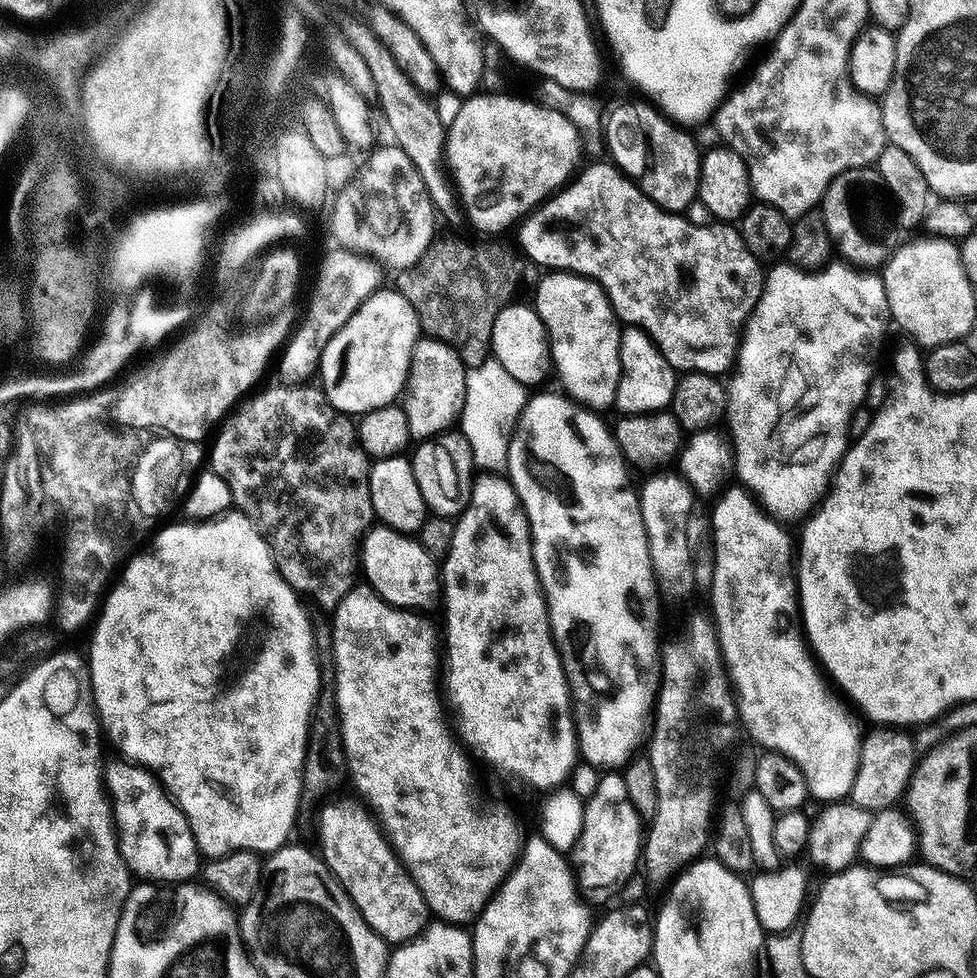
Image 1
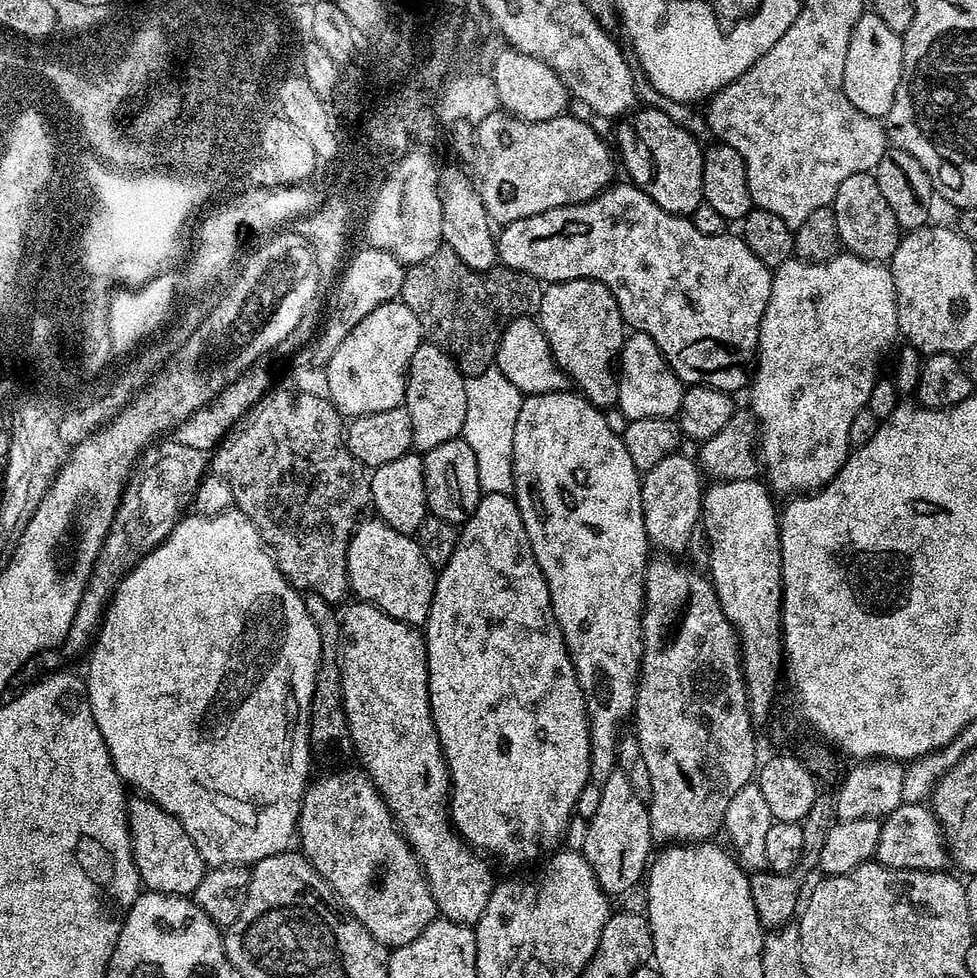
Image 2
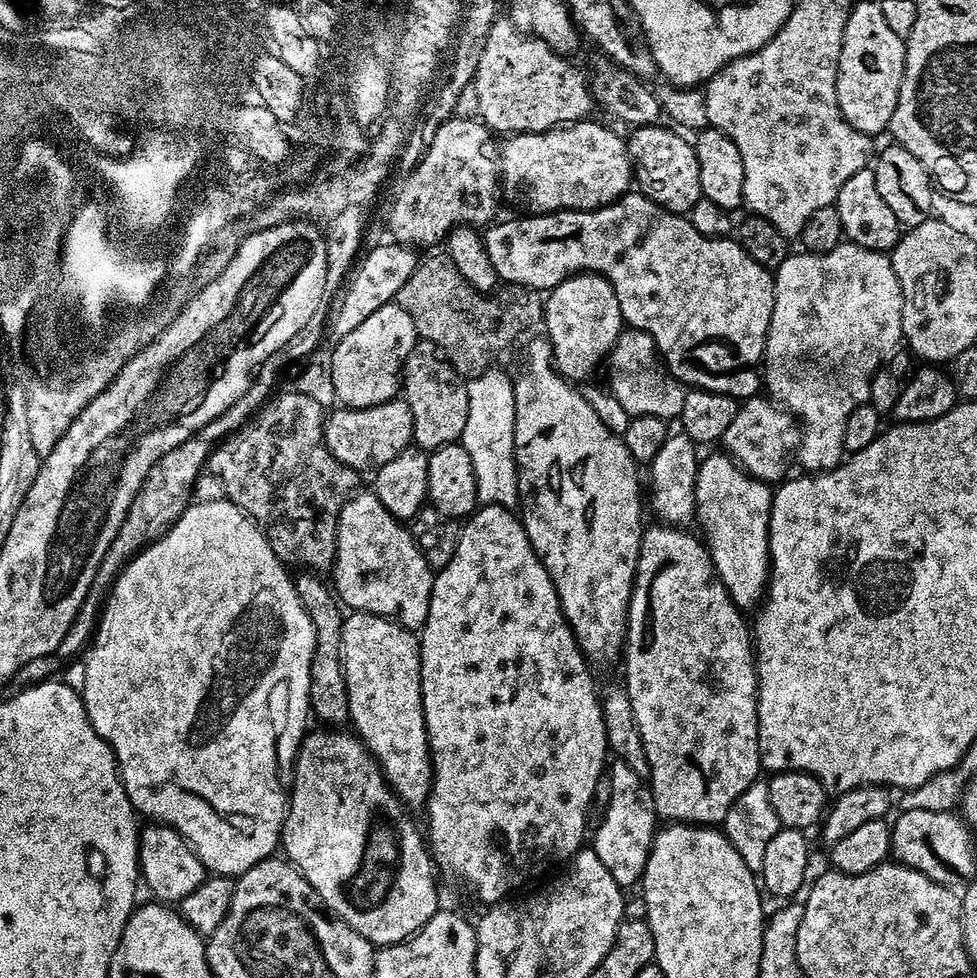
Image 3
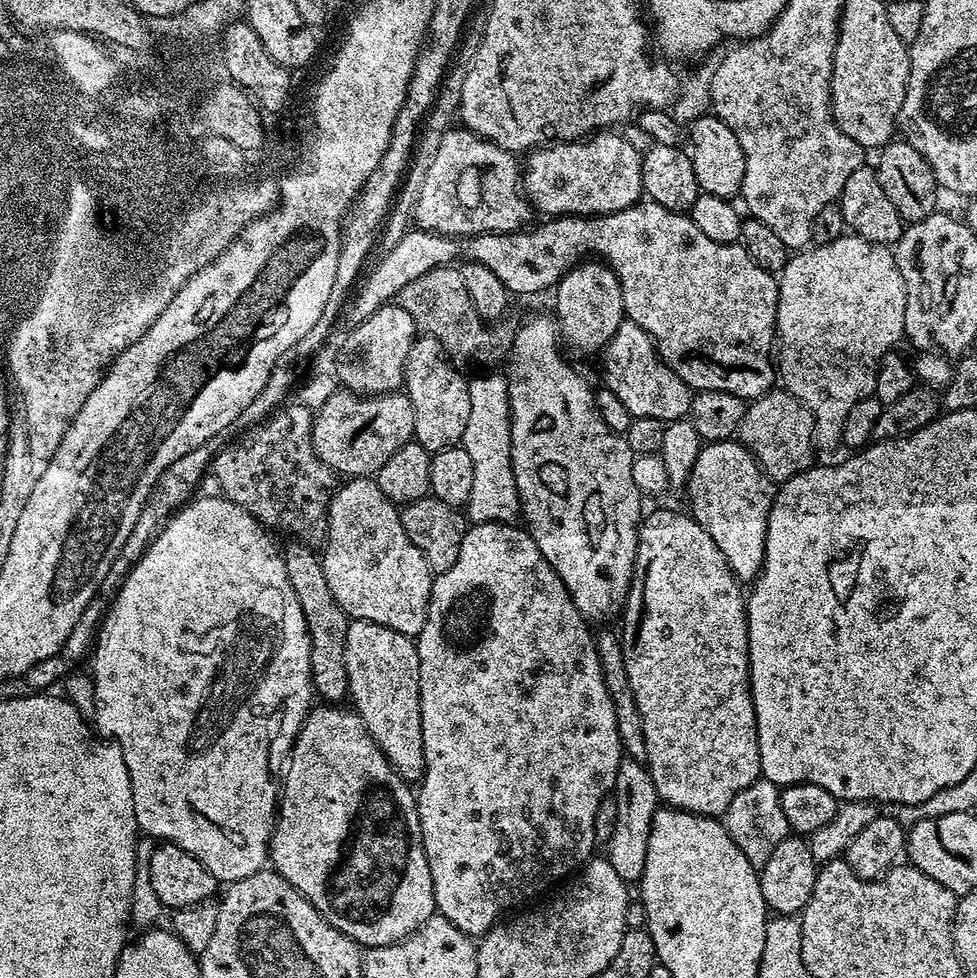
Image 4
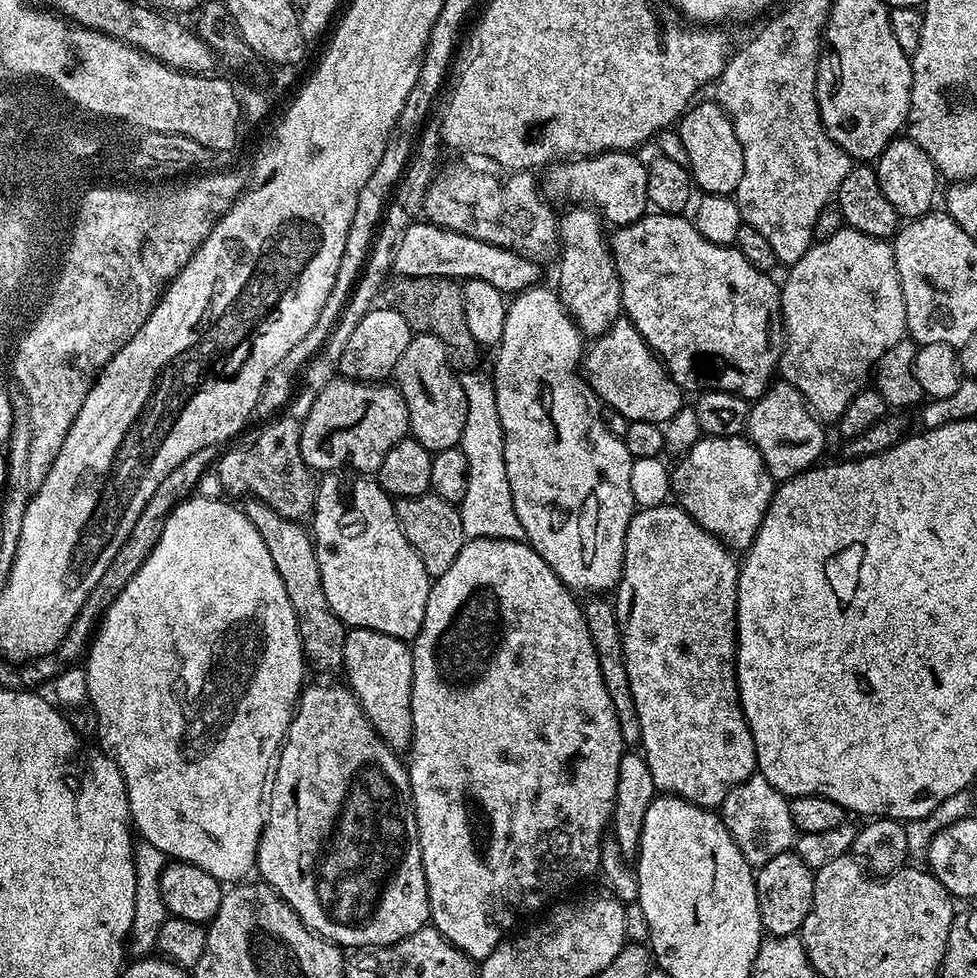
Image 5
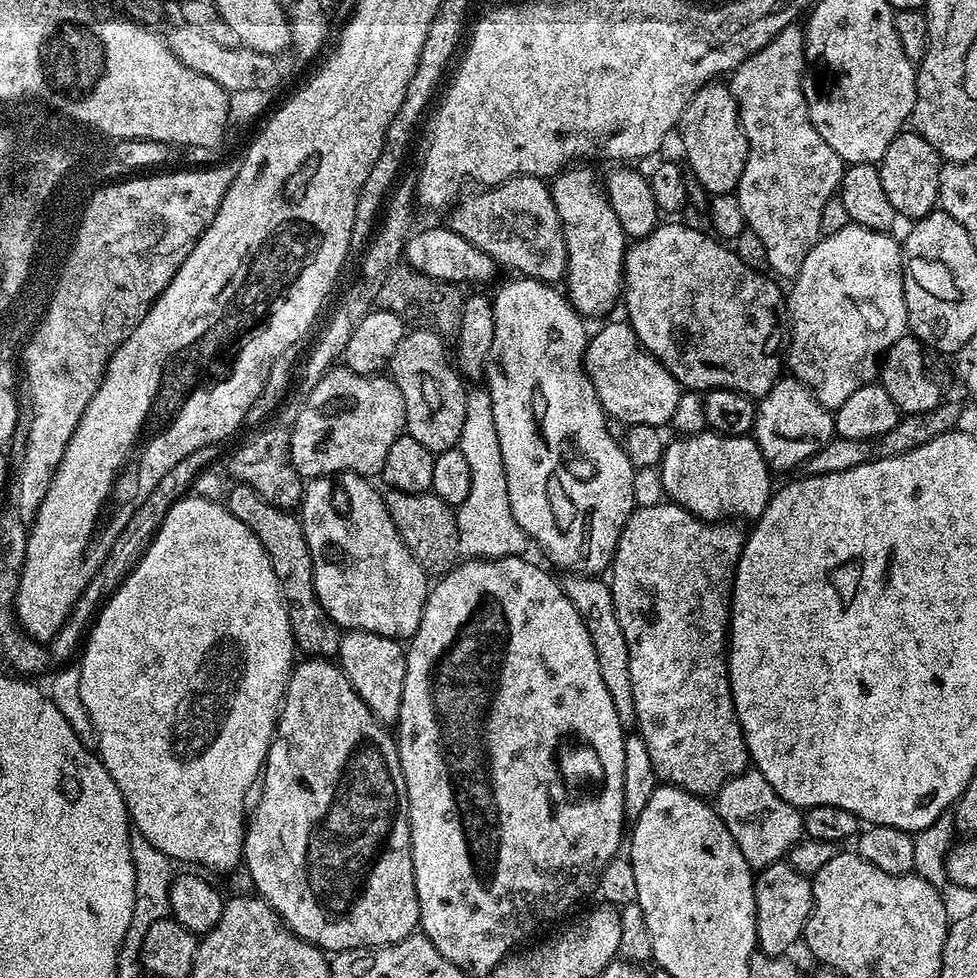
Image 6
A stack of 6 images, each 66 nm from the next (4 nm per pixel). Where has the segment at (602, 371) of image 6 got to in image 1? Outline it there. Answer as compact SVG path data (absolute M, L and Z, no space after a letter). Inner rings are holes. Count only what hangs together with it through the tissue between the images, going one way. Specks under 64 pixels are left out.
M625 327L620 334L620 381L614 405L617 413L641 416L643 412L662 412L671 405L678 373L666 362L658 346L640 328Z

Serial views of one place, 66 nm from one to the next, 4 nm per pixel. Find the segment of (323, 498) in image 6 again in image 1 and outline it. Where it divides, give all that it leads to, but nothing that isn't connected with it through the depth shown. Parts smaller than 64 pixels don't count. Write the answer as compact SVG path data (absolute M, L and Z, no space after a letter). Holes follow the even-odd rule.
M369 528L360 545L359 567L367 587L382 597L387 604L401 610L427 613L427 608L437 607L442 596L442 572L438 562L420 545L419 539L393 528Z

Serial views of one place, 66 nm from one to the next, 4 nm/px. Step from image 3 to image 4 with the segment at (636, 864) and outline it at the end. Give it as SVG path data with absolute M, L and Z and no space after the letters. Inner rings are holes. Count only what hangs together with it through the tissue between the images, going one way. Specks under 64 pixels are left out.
M621 759L616 775L616 817L612 820L612 833L608 836L606 858L614 866L618 878L626 882L639 882L646 870L646 846L650 842L650 826L658 807L656 787L647 767L639 760Z

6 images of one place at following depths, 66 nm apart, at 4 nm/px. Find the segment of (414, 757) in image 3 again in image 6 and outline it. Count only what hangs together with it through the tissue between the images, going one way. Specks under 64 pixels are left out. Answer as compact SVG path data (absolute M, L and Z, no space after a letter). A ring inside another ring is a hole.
M348 630L340 637L339 667L343 668L362 702L366 702L368 709L385 726L395 725L400 718L402 686L406 678L405 655L405 645L391 636Z

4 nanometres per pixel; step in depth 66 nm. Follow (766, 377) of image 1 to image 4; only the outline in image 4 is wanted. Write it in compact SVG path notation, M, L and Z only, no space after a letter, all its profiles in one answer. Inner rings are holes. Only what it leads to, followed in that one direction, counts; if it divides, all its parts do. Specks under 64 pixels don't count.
M845 234L829 244L809 246L795 254L789 255L788 264L778 273L778 314L776 315L776 344L778 345L778 380L783 391L798 398L812 411L812 419L816 425L814 444L817 449L837 447L840 444L842 426L854 407L854 402L862 402L873 395L876 390L876 367L880 359L897 347L896 343L904 336L904 315L906 314L906 290L902 282L902 274L896 265L895 251L886 244L871 244L861 236Z

